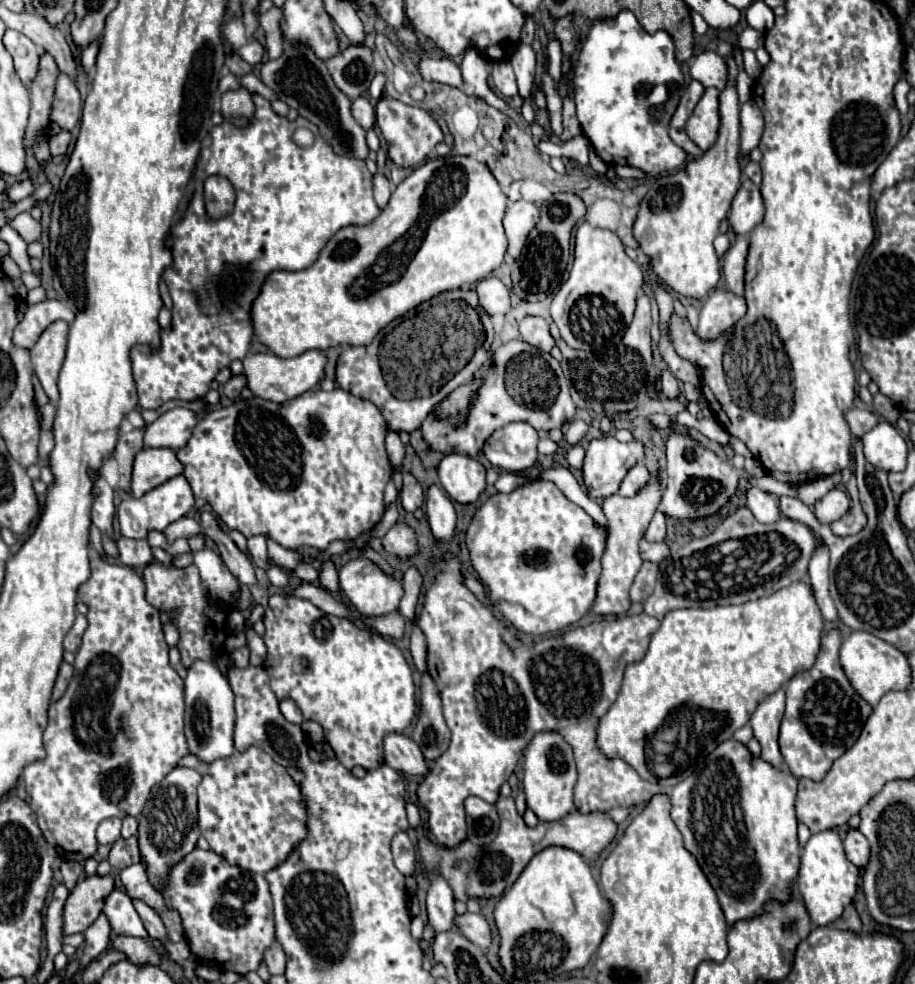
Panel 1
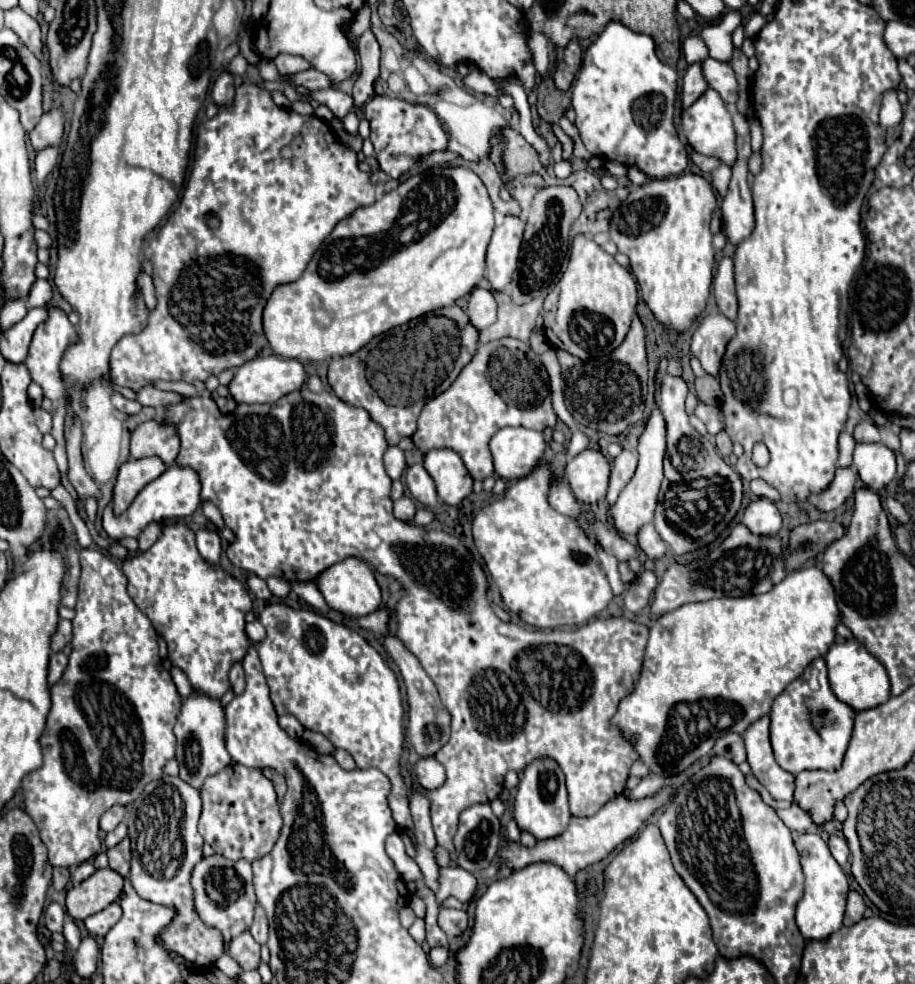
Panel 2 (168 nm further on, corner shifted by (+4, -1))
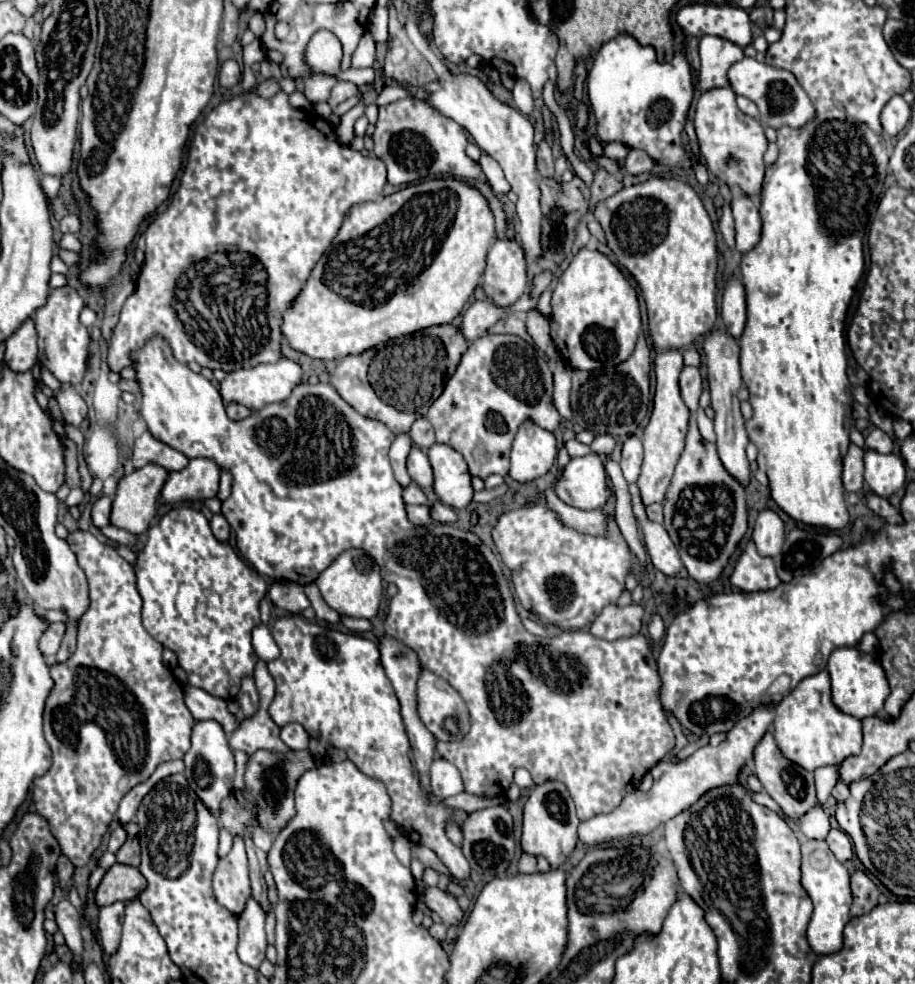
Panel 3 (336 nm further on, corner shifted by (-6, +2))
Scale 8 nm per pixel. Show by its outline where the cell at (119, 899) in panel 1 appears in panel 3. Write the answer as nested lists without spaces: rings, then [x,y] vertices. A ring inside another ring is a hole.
[[[113,903],[113,905],[99,909],[99,917],[97,917],[99,937],[101,937],[101,943],[103,943],[103,949],[109,955],[113,955],[115,949],[119,947],[121,917],[123,917],[123,903]]]

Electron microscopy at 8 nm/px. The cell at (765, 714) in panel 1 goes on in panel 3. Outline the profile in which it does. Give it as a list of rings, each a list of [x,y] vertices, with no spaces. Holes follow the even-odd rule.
[[[767,731],[763,735],[763,739],[757,743],[757,747],[753,751],[753,761],[755,761],[755,775],[763,783],[765,791],[781,805],[781,809],[787,817],[797,819],[799,815],[803,815],[805,811],[815,807],[815,779],[813,779],[813,773],[797,767],[787,757],[783,757],[783,753],[779,751],[771,731]]]

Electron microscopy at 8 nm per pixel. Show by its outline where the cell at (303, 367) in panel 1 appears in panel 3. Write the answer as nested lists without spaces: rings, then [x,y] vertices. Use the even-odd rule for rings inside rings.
[[[281,357],[277,363],[259,363],[255,367],[237,369],[237,371],[229,373],[227,379],[221,381],[219,393],[225,403],[235,401],[235,403],[241,403],[249,409],[263,409],[269,403],[279,403],[279,401],[287,399],[287,395],[291,395],[293,387],[301,383],[301,377],[303,377],[301,365],[291,359]]]

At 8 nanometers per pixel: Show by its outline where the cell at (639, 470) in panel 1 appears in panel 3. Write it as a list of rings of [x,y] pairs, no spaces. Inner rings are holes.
[[[629,437],[623,441],[623,453],[621,453],[621,469],[627,479],[627,483],[635,483],[641,471],[643,463],[643,445],[639,437]]]

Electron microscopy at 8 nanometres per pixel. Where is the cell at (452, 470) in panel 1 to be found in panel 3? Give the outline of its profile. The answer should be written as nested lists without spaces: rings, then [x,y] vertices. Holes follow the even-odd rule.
[[[443,443],[431,445],[427,455],[435,473],[433,489],[439,499],[455,509],[467,507],[473,499],[473,485],[463,455]]]

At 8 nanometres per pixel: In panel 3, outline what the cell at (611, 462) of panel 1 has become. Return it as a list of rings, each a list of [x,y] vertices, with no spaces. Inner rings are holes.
[[[597,453],[575,457],[563,469],[563,479],[555,485],[555,493],[567,505],[579,509],[597,509],[613,495],[607,485],[607,473]]]

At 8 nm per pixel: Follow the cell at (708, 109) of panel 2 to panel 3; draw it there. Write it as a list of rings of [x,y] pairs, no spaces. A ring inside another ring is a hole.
[[[719,87],[701,93],[695,105],[693,121],[707,169],[721,183],[727,183],[733,189],[741,189],[749,197],[757,197],[761,193],[761,183],[765,177],[763,153],[767,149],[767,139],[763,133],[763,125],[757,119],[747,117],[739,111],[733,89]]]

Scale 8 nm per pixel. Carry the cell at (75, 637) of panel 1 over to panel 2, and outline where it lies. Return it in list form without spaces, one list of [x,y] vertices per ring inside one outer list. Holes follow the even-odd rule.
[[[59,620],[57,630],[51,636],[51,650],[53,652],[59,652],[69,642],[71,642],[71,620]]]

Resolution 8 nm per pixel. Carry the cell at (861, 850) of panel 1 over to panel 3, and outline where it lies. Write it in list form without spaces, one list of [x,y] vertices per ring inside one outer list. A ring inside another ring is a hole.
[[[831,829],[825,841],[827,841],[829,849],[833,851],[833,855],[835,855],[841,863],[843,863],[843,861],[849,861],[849,859],[853,857],[853,845],[851,845],[851,841],[849,841],[849,837],[847,837],[845,831],[841,831],[841,829]]]

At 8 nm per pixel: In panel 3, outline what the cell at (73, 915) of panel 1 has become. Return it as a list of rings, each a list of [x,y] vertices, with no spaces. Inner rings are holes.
[[[115,863],[101,879],[95,891],[95,905],[105,907],[115,901],[131,901],[145,889],[145,877],[139,869]]]

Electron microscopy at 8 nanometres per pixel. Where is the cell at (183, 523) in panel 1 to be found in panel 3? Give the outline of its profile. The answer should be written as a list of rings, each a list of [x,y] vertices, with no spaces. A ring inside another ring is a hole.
[[[115,525],[103,527],[101,533],[103,533],[107,539],[111,539],[111,541],[115,541],[115,543],[119,543],[119,545],[127,545],[127,547],[137,545],[139,539],[141,539],[139,535],[133,535],[133,533],[129,533],[129,531],[123,531],[123,529],[115,527]]]

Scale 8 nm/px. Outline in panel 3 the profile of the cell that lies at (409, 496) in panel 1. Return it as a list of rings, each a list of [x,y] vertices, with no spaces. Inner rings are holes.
[[[407,505],[407,515],[413,525],[425,525],[431,519],[427,505]]]

